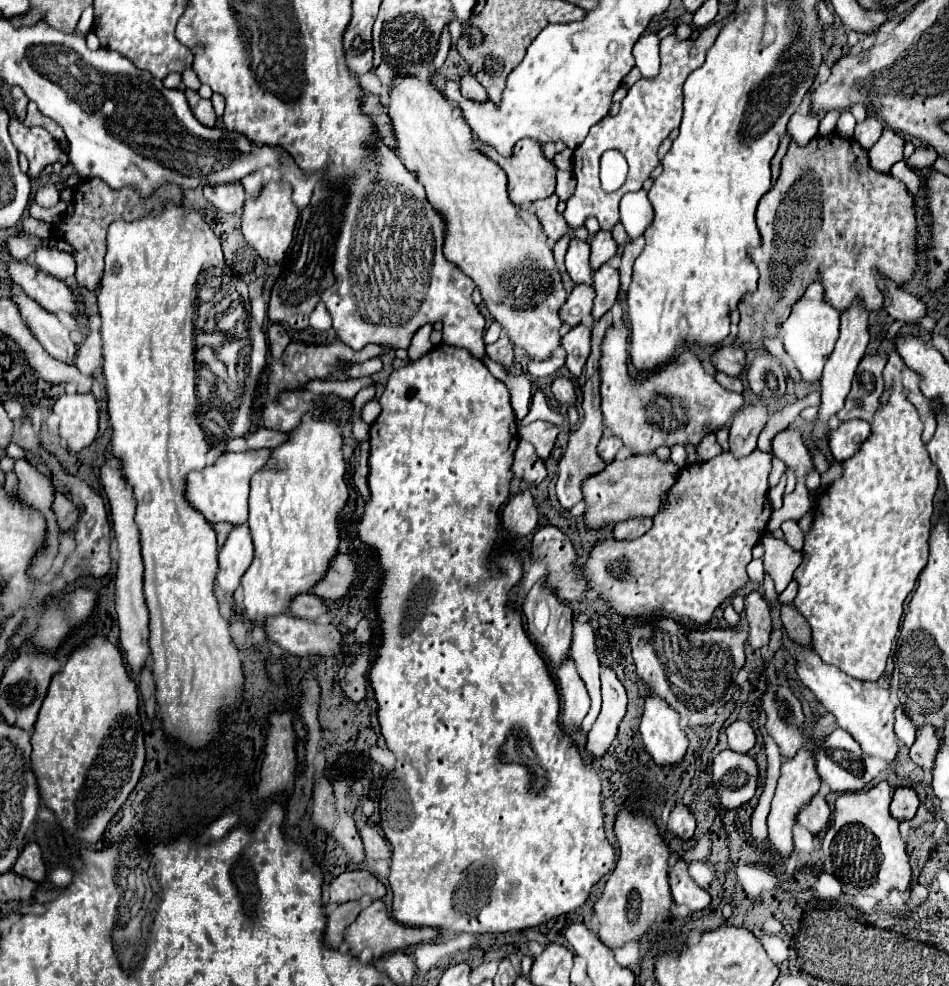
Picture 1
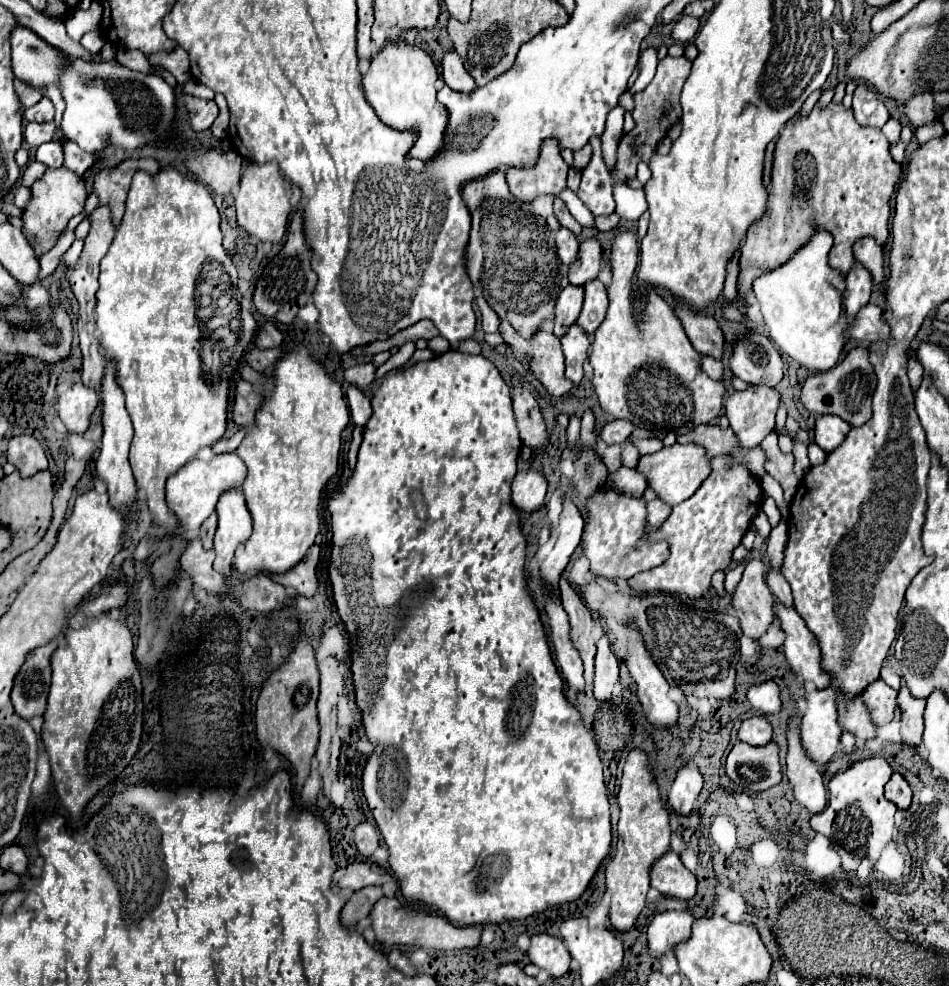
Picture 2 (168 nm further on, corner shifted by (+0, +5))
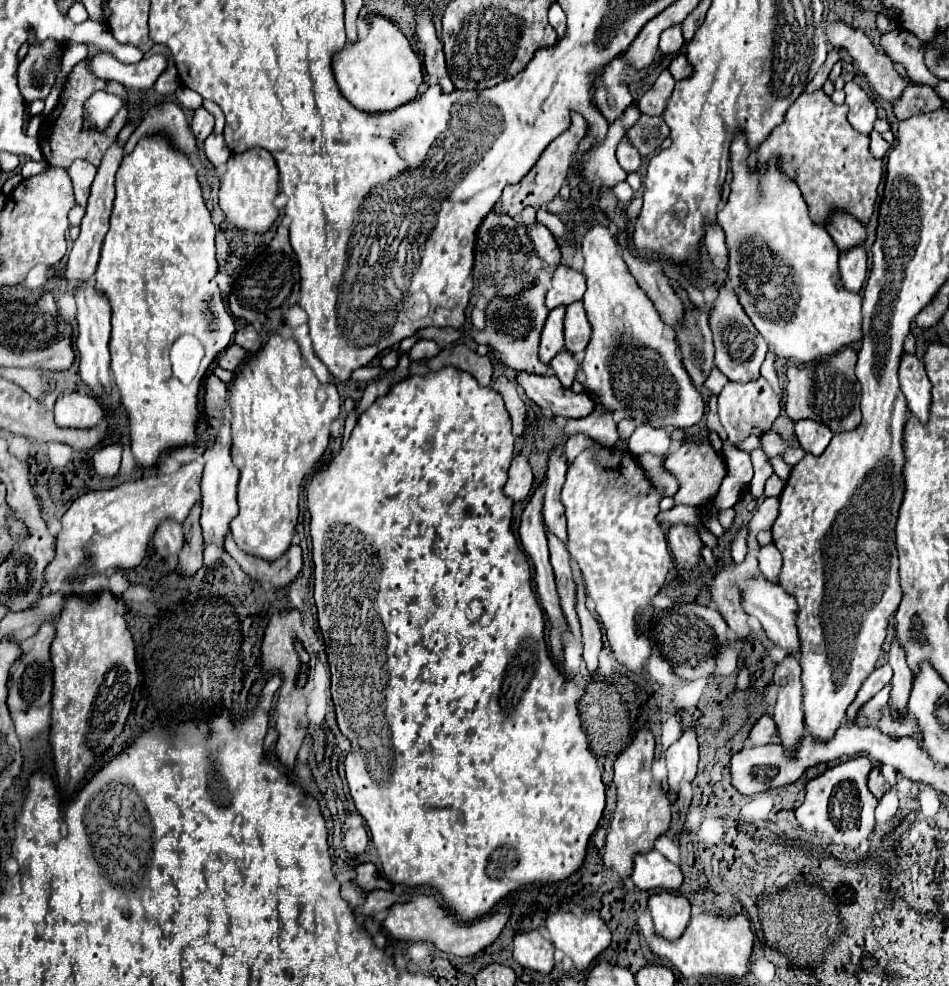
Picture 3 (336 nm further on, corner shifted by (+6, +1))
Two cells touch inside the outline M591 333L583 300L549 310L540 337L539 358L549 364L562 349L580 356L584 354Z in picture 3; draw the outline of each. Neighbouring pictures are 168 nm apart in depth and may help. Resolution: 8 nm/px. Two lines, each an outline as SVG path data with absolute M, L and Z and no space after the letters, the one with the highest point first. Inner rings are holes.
M583 300L569 304L564 318L564 349L577 356L584 354L591 333L592 328Z
M566 305L558 306L549 310L547 320L543 326L539 342L539 358L542 362L549 364L552 358L564 349L564 318Z

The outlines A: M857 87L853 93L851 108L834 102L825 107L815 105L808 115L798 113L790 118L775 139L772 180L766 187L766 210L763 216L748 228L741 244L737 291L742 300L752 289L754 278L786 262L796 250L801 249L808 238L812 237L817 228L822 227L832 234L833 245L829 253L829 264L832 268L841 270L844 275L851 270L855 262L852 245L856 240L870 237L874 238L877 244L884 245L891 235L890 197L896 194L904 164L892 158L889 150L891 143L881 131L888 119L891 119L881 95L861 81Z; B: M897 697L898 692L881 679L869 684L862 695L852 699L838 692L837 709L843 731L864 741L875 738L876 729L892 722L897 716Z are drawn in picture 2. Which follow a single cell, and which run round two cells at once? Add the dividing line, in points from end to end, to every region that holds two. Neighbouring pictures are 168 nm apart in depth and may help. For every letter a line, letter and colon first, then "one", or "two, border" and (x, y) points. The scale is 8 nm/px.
A: two, border (852, 108), (853, 116), (859, 123), (875, 126), (880, 129)
B: two, border (861, 695), (861, 700), (869, 715), (869, 719), (877, 728)

